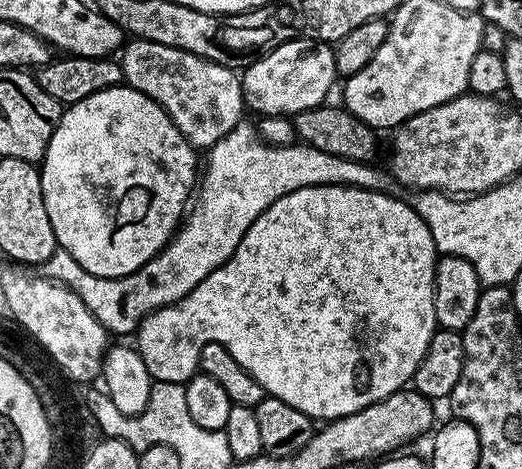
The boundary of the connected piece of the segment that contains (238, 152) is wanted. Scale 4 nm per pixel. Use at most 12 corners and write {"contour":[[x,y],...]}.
{"contour":[[238,122],[209,147],[170,243],[97,278],[59,248],[61,282],[111,335],[188,296],[280,196],[383,192],[374,164],[274,146]]}

